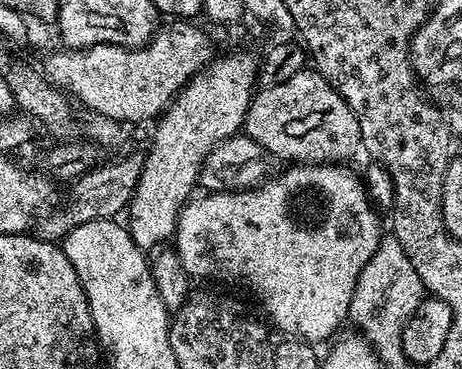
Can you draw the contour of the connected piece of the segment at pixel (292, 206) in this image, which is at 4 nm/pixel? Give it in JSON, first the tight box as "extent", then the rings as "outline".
{"extent":[175,163,383,341],"outline":[[[298,163],[289,165],[286,171],[281,171],[277,176],[266,178],[258,186],[253,186],[244,190],[220,189],[214,195],[201,195],[190,198],[181,208],[181,216],[177,219],[177,229],[175,232],[175,248],[183,263],[183,268],[191,277],[197,275],[201,279],[230,279],[233,283],[242,283],[245,287],[250,287],[257,294],[259,302],[265,306],[267,314],[273,318],[272,326],[285,331],[286,336],[318,341],[325,339],[337,326],[346,322],[351,305],[351,297],[355,285],[359,281],[359,273],[363,273],[363,265],[371,259],[375,249],[381,244],[383,232],[381,232],[381,219],[377,216],[377,211],[373,208],[373,203],[369,200],[369,195],[365,192],[365,187],[361,184],[361,179],[349,168],[349,165],[341,163]]]}

